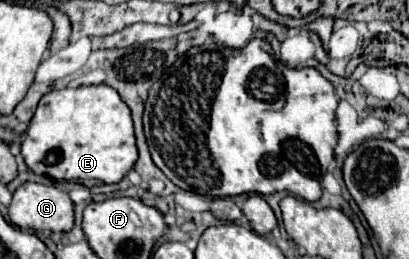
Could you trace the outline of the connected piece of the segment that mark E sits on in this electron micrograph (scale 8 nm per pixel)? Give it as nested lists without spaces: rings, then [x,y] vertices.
[[[108,84],[52,90],[42,96],[22,142],[28,168],[52,180],[84,186],[118,184],[136,164],[138,148],[128,104]]]

